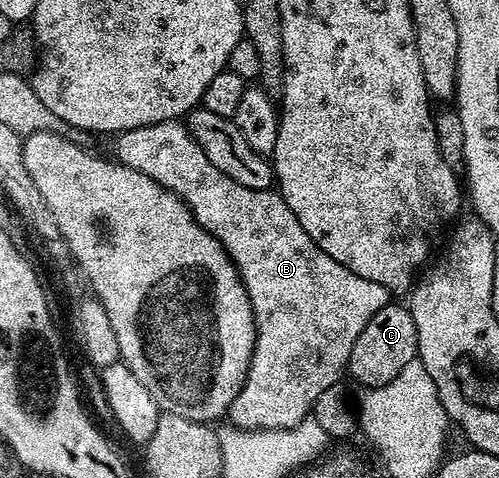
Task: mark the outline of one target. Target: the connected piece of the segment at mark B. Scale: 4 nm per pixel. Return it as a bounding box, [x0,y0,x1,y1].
[115,120,390,428]

